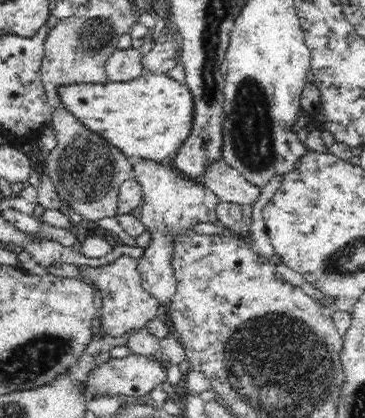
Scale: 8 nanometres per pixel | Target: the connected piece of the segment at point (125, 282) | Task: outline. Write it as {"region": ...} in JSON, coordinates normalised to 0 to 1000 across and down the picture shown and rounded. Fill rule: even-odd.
{"region":[[[332,615],[315,634],[293,634],[277,644],[238,644],[222,651],[225,667],[249,667],[277,706],[277,737],[266,739],[263,756],[277,773],[274,794],[282,804],[332,806],[359,792],[400,787],[408,768],[430,763],[438,730],[422,711],[386,687],[386,665],[375,629],[353,615]]]}

